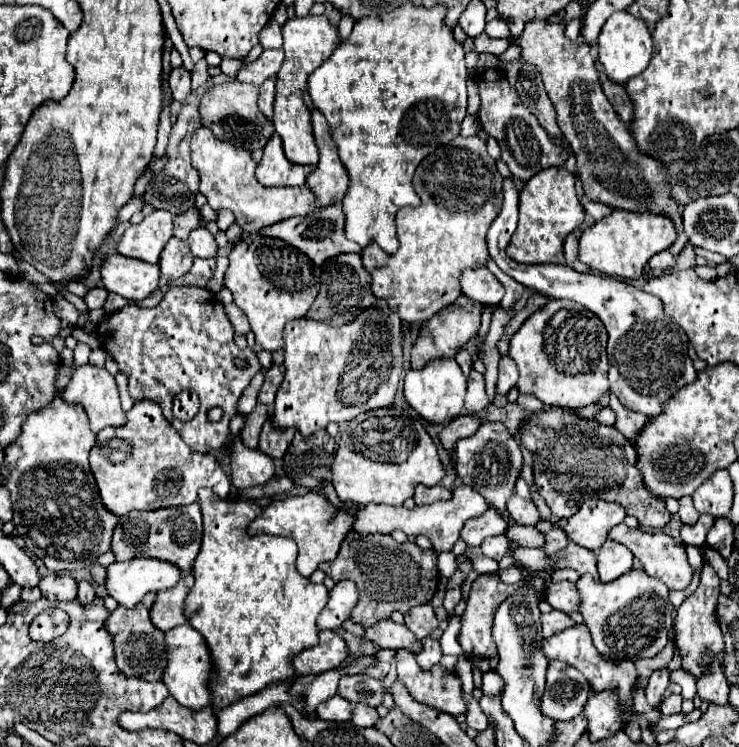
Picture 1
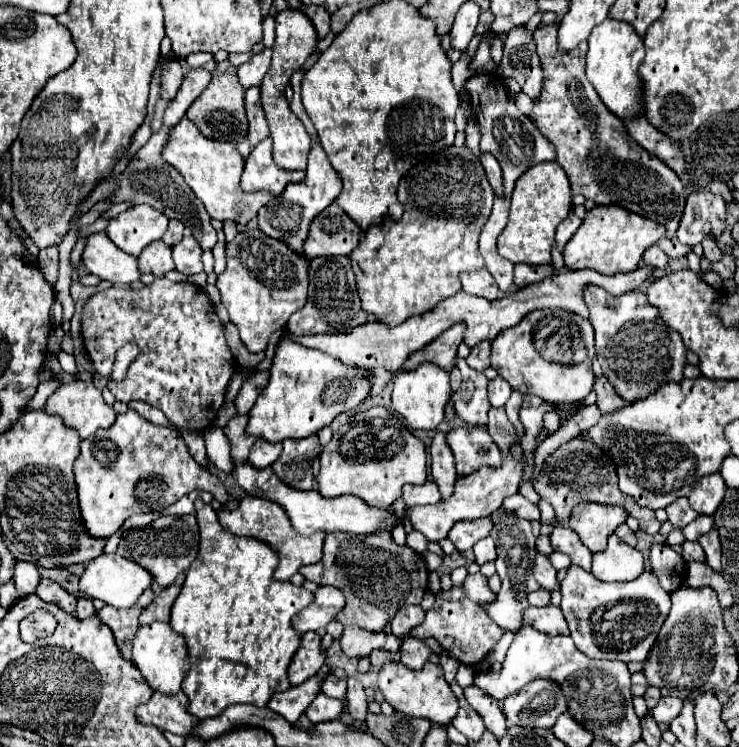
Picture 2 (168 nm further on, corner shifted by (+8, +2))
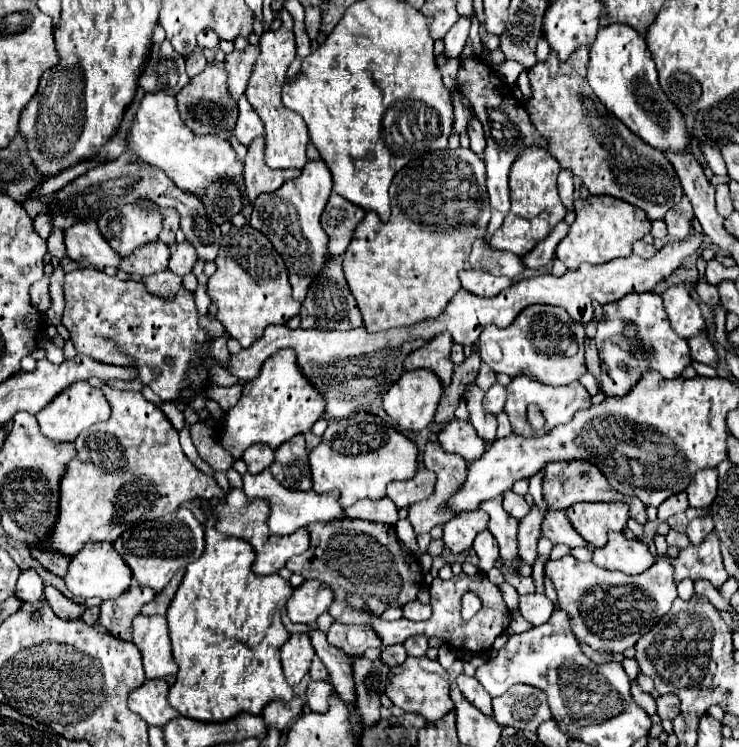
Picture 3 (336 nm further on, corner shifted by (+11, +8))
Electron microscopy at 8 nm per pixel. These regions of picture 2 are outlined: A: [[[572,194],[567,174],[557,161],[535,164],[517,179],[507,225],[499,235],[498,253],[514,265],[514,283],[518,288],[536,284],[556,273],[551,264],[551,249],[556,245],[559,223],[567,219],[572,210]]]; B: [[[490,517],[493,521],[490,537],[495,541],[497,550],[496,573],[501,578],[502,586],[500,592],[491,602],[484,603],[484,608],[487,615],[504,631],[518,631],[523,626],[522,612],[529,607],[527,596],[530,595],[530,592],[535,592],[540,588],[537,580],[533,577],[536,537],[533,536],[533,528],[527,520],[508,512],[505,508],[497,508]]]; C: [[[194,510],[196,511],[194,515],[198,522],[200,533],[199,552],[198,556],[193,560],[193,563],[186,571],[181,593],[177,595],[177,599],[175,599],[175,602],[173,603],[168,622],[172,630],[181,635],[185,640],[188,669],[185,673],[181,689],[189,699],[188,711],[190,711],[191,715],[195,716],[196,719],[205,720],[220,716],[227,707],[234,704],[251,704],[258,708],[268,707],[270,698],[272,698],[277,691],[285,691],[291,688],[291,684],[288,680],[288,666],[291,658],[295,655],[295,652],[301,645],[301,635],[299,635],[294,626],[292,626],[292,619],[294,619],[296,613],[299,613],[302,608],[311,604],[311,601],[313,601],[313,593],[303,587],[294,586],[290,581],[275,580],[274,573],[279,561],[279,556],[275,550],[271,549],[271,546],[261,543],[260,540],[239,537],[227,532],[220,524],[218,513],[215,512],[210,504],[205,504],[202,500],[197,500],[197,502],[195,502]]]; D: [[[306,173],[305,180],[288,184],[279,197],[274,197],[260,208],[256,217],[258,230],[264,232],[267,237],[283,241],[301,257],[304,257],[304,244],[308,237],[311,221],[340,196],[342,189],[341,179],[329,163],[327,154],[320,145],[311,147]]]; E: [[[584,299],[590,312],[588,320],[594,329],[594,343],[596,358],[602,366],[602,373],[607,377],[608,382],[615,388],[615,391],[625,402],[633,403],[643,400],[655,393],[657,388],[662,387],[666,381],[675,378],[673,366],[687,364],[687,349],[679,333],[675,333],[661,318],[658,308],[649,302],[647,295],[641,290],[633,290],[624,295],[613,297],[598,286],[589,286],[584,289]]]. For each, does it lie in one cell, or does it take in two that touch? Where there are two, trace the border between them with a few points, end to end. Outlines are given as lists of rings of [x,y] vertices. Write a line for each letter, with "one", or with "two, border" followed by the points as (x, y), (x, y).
A: two, border (550, 263), (533, 265), (531, 263), (518, 262), (514, 265)
B: one
C: one
D: one
E: one

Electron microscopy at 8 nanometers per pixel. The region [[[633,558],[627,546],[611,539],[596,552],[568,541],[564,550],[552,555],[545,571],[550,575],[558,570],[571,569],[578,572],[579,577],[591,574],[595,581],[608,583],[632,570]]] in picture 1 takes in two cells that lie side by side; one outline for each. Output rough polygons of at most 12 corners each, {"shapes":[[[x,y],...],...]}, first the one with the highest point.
{"shapes":[[[608,539],[595,553],[601,582],[633,568],[633,554]],[[568,541],[545,571],[564,569],[599,580],[596,553]]]}

